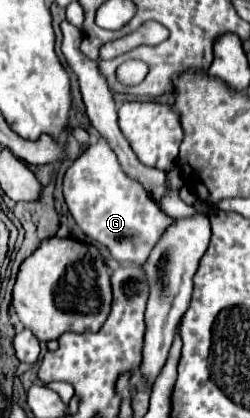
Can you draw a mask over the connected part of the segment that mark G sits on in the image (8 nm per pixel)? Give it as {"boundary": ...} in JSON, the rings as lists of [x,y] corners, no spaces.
{"boundary":[[[106,138],[92,144],[68,168],[64,174],[64,200],[84,234],[104,244],[118,262],[142,264],[146,254],[154,248],[154,242],[162,236],[162,230],[172,222],[172,218],[168,218],[148,196],[144,186],[122,170],[120,160]]]}

